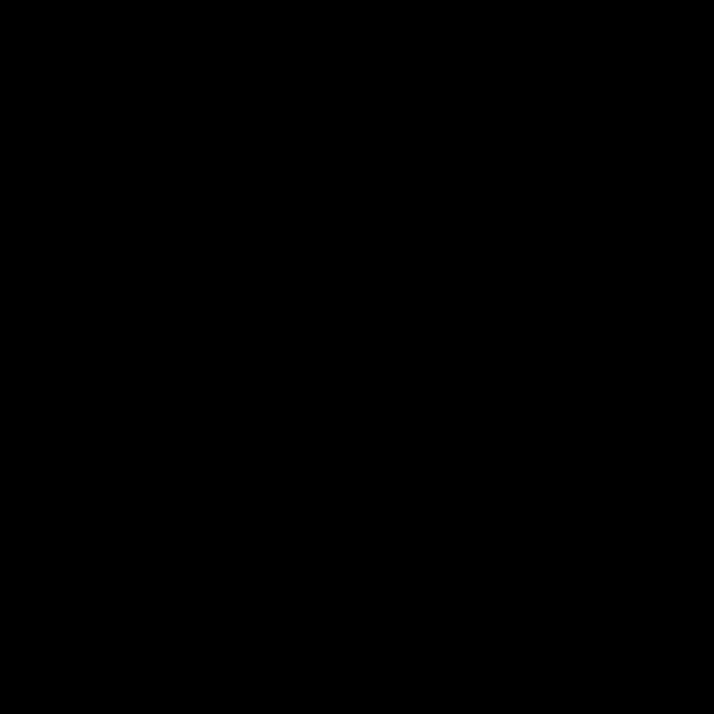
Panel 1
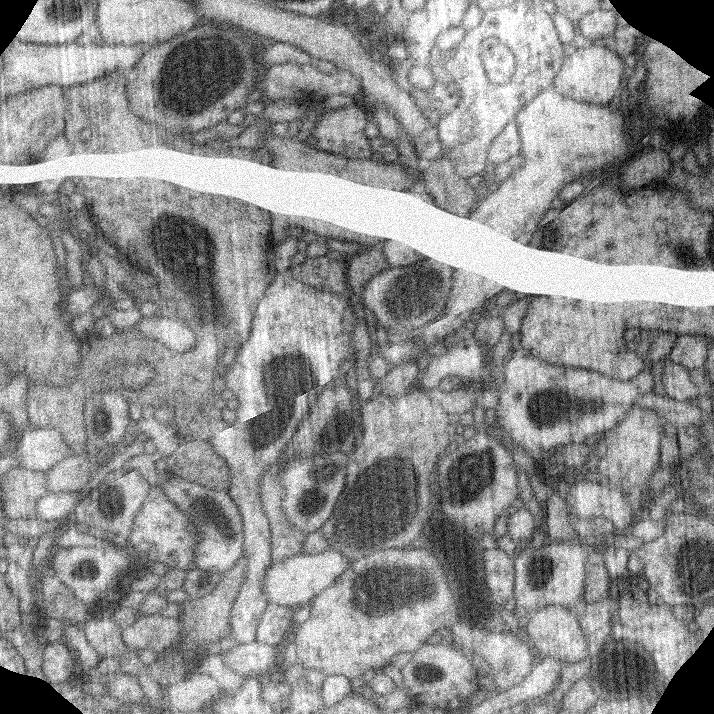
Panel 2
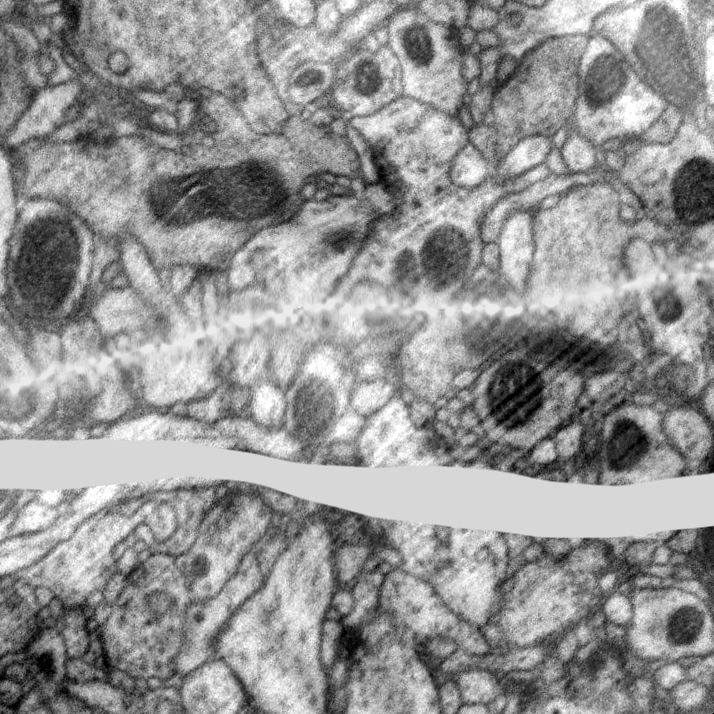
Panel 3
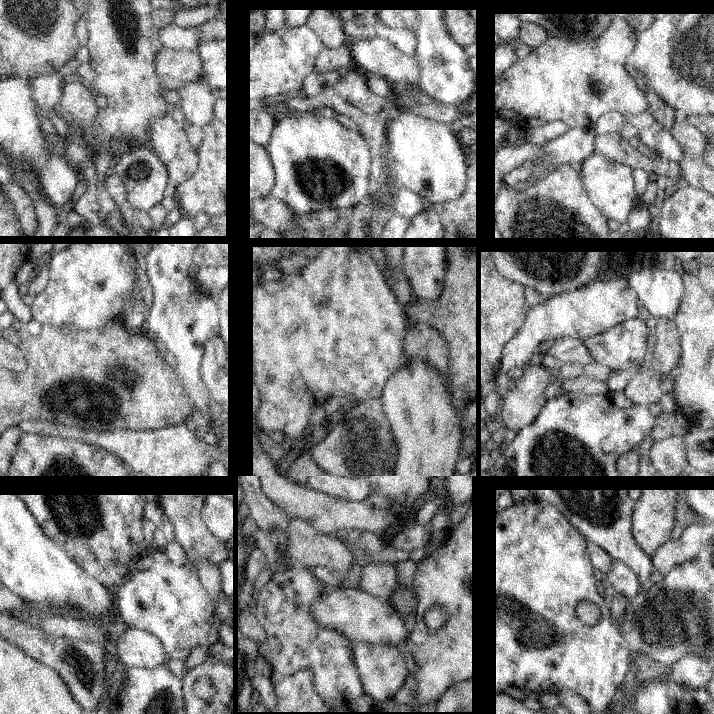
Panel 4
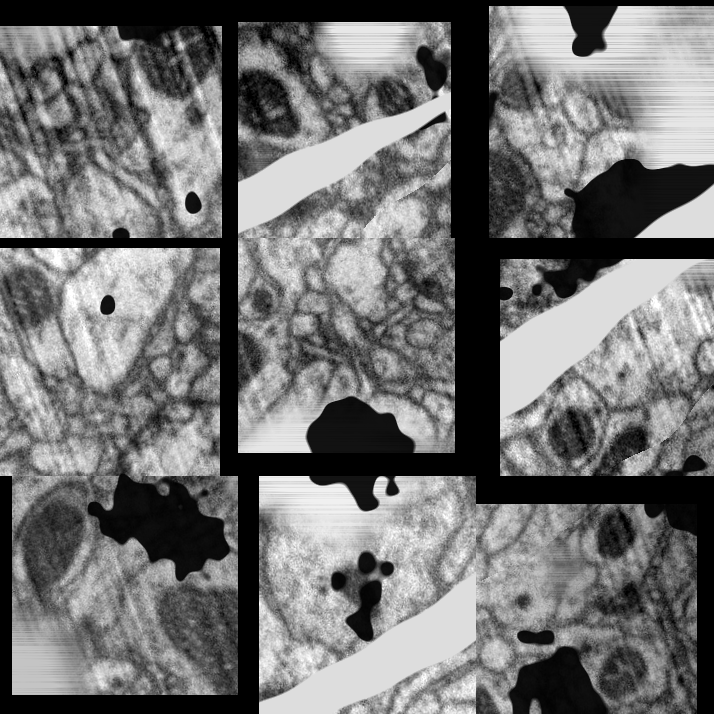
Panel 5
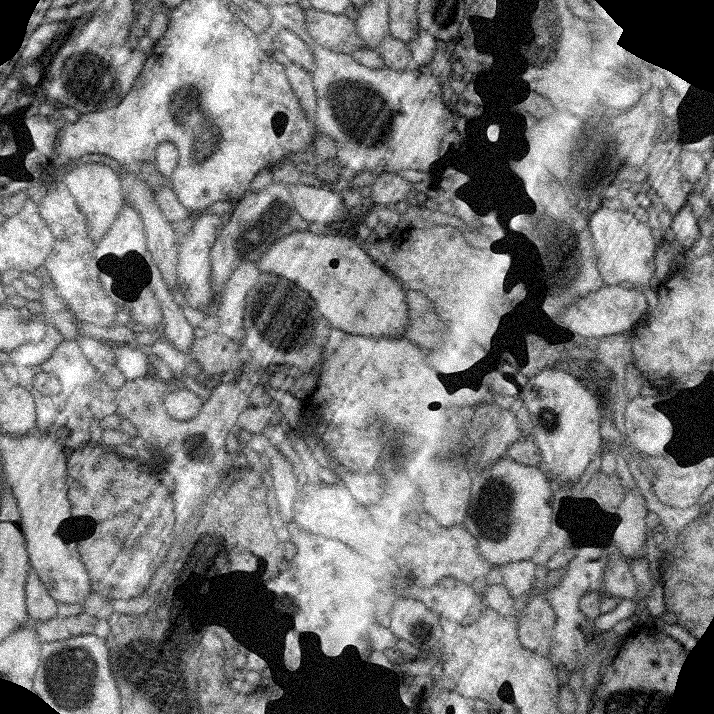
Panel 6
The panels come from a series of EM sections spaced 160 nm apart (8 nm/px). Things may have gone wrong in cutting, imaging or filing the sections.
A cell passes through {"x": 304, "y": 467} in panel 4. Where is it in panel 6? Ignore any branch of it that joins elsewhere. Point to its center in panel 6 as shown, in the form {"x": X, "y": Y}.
{"x": 216, "y": 353}

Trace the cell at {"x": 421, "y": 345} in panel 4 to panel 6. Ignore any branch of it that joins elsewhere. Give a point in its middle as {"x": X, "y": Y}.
{"x": 425, "y": 328}

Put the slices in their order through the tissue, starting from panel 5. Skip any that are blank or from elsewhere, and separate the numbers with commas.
5, 3, 2, 4, 6

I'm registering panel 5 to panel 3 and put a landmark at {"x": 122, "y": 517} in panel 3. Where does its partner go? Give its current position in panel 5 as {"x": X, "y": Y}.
{"x": 385, "y": 321}

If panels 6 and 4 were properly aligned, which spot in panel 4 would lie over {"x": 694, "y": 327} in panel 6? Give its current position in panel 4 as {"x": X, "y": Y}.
{"x": 564, "y": 82}

